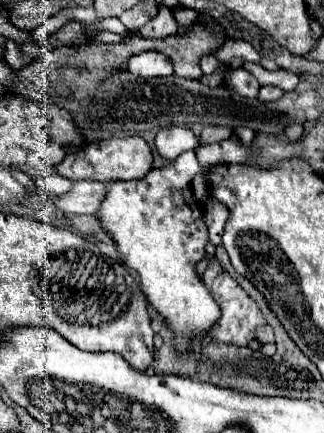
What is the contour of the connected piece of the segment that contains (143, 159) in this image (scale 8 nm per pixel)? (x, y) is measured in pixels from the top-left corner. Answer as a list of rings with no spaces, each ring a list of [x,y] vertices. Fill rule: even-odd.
[[[111,138],[101,142],[89,142],[77,152],[69,152],[61,164],[57,164],[57,172],[69,180],[141,180],[153,168],[153,154],[149,144],[139,138]]]

